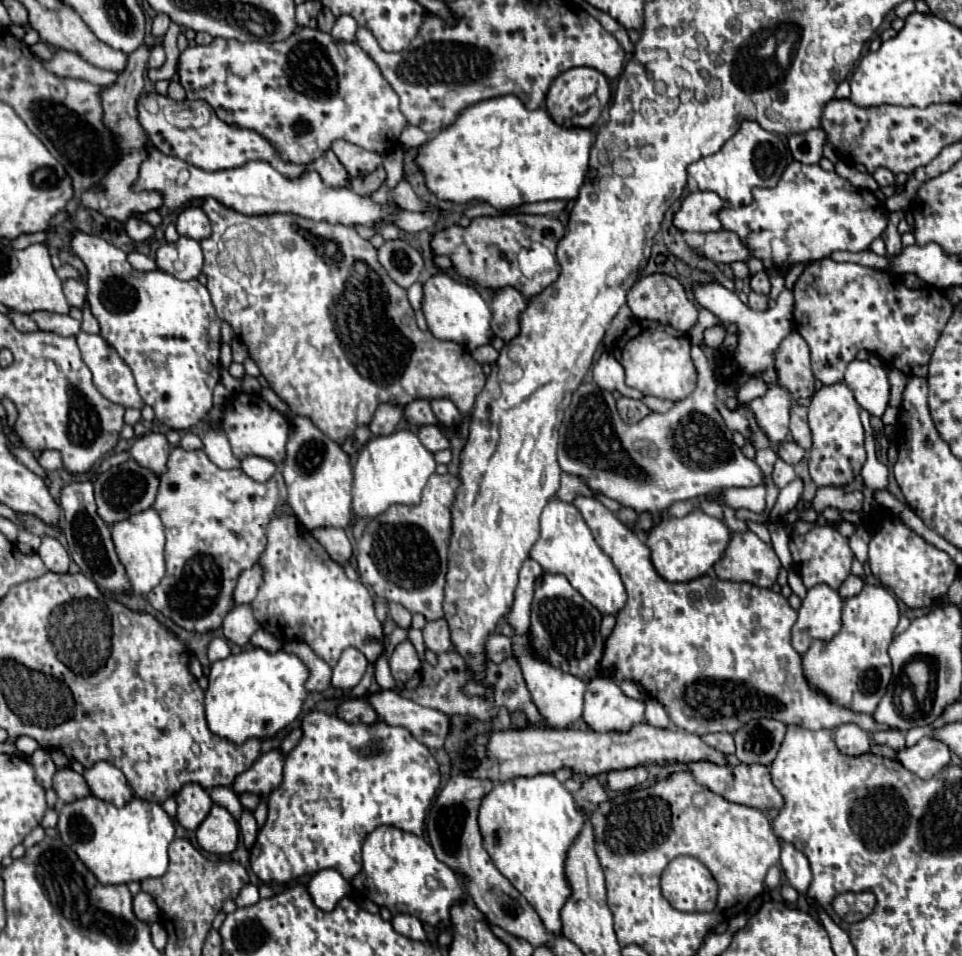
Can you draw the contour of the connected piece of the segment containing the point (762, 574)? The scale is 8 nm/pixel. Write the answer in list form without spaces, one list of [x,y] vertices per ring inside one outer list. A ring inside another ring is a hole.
[[[732,533],[732,541],[724,557],[714,565],[720,579],[772,587],[780,571],[780,559],[774,549],[754,533]]]

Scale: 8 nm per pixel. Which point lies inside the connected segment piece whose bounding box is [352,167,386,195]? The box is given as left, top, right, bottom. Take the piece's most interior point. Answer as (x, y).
(364, 186)

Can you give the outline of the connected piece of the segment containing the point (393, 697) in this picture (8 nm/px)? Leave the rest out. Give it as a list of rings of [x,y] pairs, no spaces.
[[[382,691],[370,695],[378,717],[388,725],[406,727],[422,745],[430,749],[442,749],[450,735],[450,717],[438,709],[422,707],[410,699],[400,697],[396,691]]]

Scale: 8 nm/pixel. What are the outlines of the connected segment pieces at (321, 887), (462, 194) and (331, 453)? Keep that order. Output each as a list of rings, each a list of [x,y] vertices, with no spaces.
[[[322,869],[310,879],[308,891],[316,907],[322,911],[332,911],[342,897],[350,895],[350,883],[336,869]]]
[[[494,97],[490,101],[480,101],[464,109],[454,125],[442,129],[432,141],[420,147],[416,163],[426,175],[428,189],[438,199],[448,199],[454,203],[486,201],[496,209],[512,209],[534,201],[552,199],[576,199],[578,189],[584,179],[594,179],[596,173],[590,169],[590,149],[594,143],[594,131],[590,127],[560,127],[552,121],[550,113],[542,107],[530,111],[524,103],[514,97]]]
[[[294,417],[290,439],[288,439],[288,455],[282,465],[282,475],[288,487],[288,503],[306,529],[318,527],[340,527],[348,529],[352,519],[352,463],[350,455],[344,449],[328,439],[318,427],[312,425],[306,417]]]

